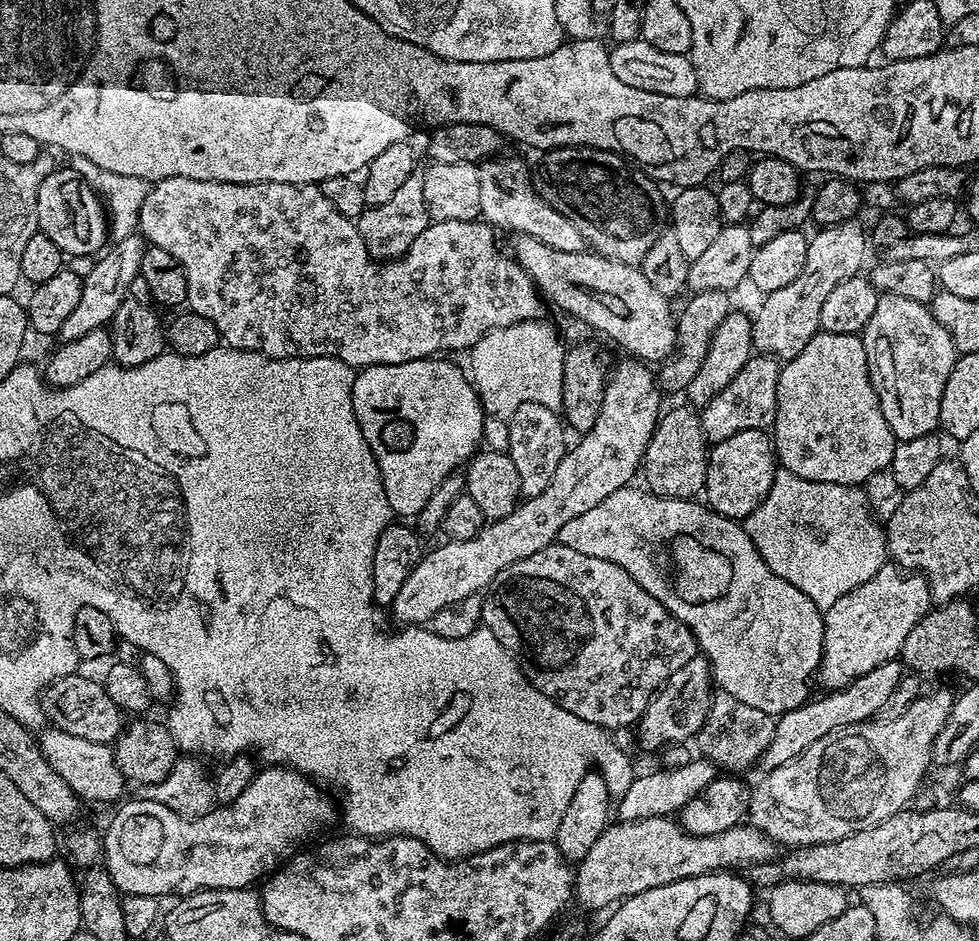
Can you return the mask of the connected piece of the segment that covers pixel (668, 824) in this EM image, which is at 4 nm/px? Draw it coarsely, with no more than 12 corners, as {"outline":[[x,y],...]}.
{"outline":[[667,816],[609,823],[574,872],[593,910],[777,856],[748,822],[695,836]]}

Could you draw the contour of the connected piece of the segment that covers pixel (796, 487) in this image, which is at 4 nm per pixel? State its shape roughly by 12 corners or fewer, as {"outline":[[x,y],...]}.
{"outline":[[777,471],[743,526],[821,610],[874,578],[865,493]]}

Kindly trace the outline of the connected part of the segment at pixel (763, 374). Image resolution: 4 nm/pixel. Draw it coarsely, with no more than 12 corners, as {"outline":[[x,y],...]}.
{"outline":[[753,354],[700,412],[709,445],[771,429],[781,365]]}

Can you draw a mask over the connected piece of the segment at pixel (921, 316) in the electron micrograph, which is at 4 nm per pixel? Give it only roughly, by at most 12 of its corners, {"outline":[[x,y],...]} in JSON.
{"outline":[[886,293],[862,339],[897,441],[940,428],[958,355],[928,304]]}

